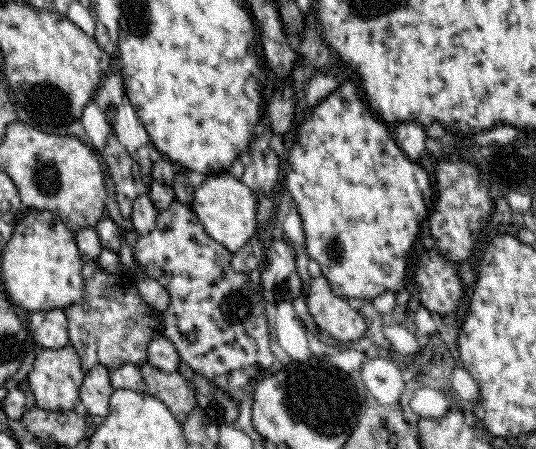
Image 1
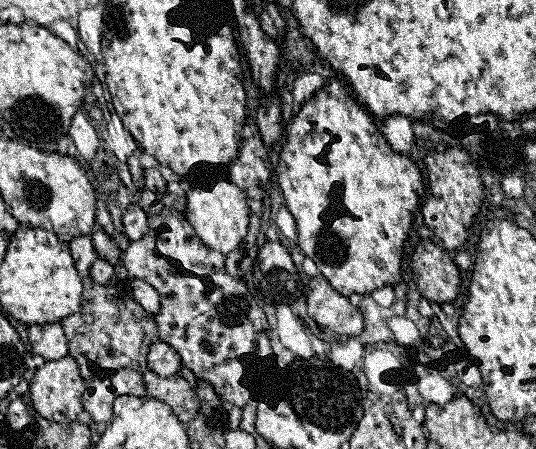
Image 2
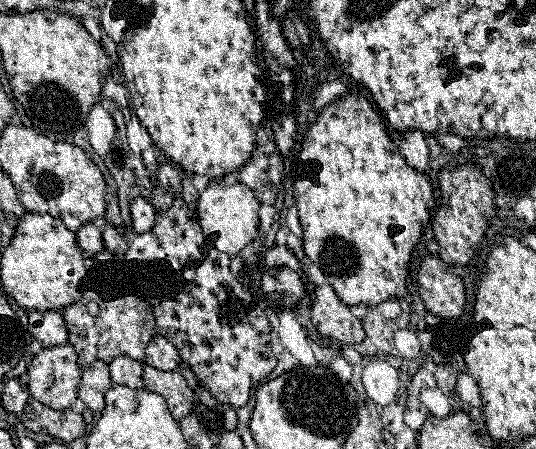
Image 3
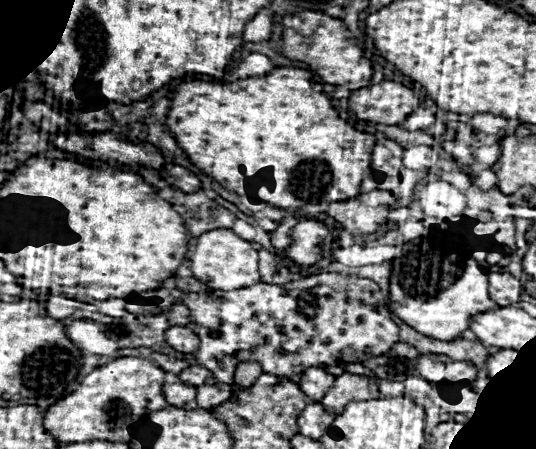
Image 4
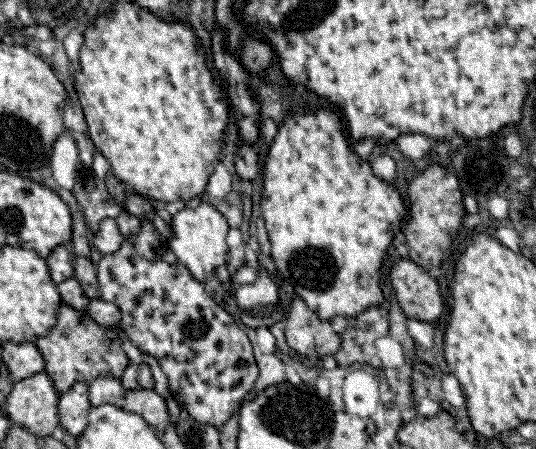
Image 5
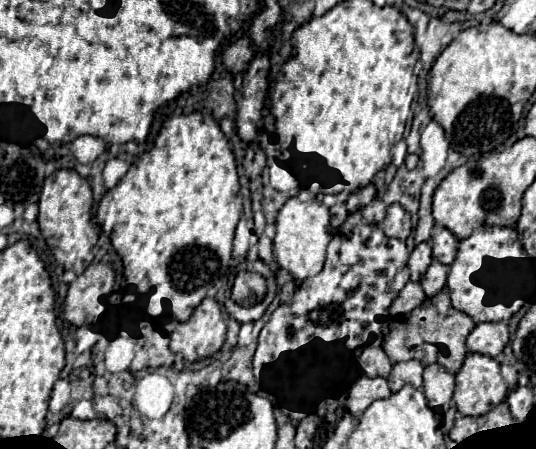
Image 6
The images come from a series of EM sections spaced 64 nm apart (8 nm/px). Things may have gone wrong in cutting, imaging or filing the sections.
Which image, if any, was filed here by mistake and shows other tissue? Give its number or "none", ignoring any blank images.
none

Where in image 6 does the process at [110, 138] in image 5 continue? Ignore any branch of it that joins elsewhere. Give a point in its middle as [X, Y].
[342, 100]

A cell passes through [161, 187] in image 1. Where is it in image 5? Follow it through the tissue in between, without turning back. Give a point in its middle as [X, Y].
[130, 226]

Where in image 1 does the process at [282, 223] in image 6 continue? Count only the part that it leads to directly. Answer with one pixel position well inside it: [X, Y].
[227, 208]

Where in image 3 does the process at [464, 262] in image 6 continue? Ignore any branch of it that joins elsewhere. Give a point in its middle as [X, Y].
[42, 269]

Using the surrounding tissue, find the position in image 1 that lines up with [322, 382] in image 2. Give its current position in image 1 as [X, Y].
[320, 388]

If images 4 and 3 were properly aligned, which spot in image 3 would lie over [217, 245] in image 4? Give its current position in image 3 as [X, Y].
[240, 206]

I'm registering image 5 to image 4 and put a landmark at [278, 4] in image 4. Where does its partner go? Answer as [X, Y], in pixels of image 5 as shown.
[445, 149]

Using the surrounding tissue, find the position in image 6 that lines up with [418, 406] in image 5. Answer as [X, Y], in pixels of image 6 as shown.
[96, 407]

